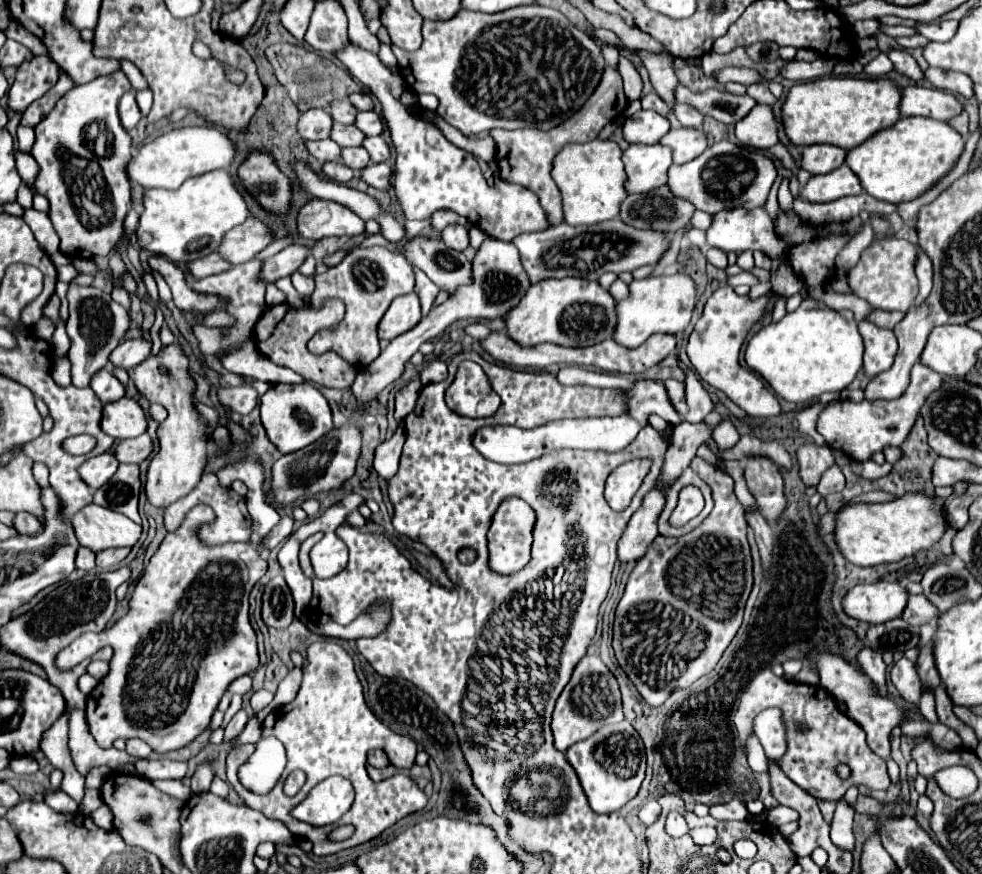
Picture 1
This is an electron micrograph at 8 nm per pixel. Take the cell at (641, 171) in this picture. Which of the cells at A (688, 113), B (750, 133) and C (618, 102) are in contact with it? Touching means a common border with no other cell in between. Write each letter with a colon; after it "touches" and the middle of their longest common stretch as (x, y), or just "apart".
A: apart
B: apart
C: apart

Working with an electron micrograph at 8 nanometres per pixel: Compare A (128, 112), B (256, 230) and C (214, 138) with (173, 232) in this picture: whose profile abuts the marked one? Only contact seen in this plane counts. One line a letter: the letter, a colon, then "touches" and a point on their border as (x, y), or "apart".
A: apart
B: touches (229, 230)
C: touches (186, 179)

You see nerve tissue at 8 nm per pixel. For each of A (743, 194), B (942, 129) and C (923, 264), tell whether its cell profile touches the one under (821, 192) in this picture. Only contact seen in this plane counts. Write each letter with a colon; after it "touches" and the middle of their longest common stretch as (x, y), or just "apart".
A: apart
B: touches (856, 174)
C: apart

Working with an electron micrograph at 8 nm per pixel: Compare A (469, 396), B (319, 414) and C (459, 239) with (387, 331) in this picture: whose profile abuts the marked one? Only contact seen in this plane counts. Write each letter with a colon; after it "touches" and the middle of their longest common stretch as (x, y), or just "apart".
A: apart
B: apart
C: apart

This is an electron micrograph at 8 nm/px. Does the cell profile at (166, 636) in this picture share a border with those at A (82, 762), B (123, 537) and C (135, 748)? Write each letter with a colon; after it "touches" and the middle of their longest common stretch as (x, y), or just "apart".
A: touches (92, 735)
B: apart
C: touches (143, 741)

